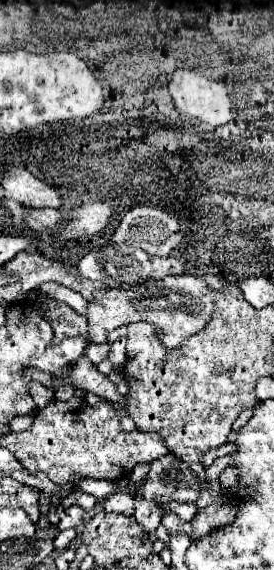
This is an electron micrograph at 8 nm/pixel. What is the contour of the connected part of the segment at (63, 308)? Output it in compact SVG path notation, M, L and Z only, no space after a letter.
M35 289L33 293L33 302L39 303L41 307L41 315L45 315L55 334L53 343L58 345L67 337L84 336L88 343L91 342L88 333L88 323L85 317L77 315L71 307L59 301L55 301L49 295L43 295L39 289Z

